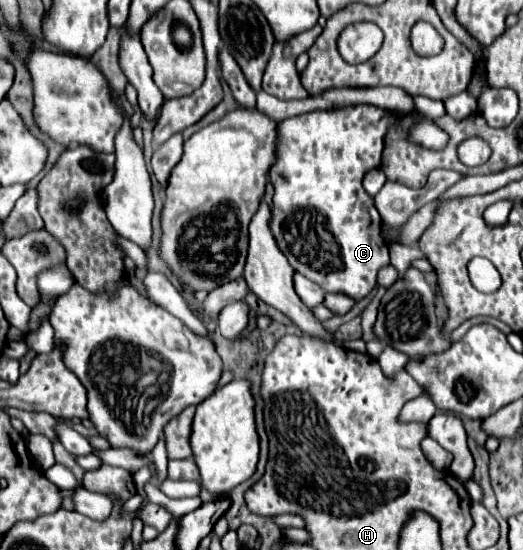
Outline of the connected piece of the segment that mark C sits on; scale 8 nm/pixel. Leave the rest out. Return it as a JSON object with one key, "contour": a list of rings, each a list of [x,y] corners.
{"contour":[[[374,104],[314,110],[278,122],[276,162],[270,168],[276,188],[270,228],[290,266],[316,282],[324,292],[338,292],[360,300],[376,286],[378,270],[390,264],[388,246],[380,236],[380,214],[374,200],[362,188],[362,178],[366,172],[382,166],[384,138],[392,126],[396,126],[396,114]]]}

